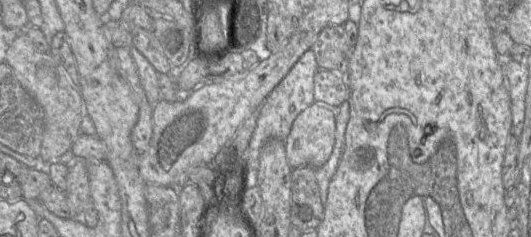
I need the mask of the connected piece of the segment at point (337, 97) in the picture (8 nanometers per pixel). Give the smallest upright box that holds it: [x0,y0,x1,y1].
[314,69,349,107]

